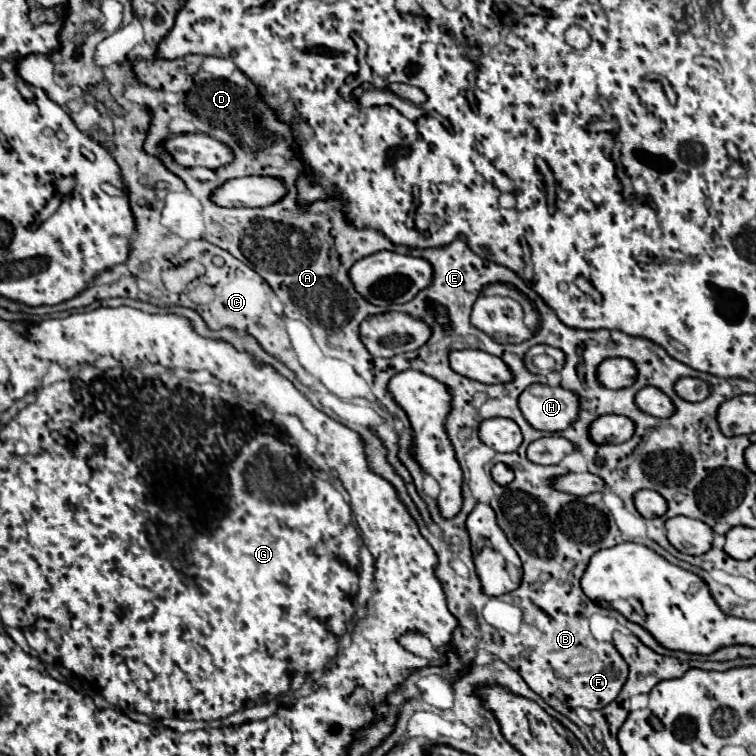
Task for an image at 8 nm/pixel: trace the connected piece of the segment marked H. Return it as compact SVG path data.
M532 385L520 395L520 409L538 431L562 431L578 419L580 399L564 387Z

